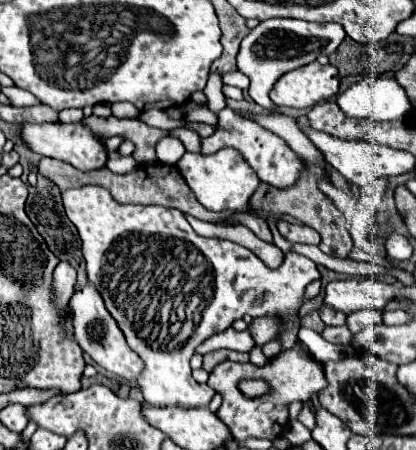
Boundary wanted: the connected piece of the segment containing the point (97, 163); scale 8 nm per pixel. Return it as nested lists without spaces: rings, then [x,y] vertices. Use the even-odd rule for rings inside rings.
[[[25,123],[23,127],[19,127],[17,135],[21,137],[21,141],[35,153],[43,155],[43,157],[51,157],[51,159],[59,159],[65,161],[69,165],[73,165],[79,171],[93,171],[93,169],[101,169],[107,163],[107,149],[103,145],[101,139],[97,139],[89,127],[81,125],[81,123],[41,123],[41,125],[31,125]]]

